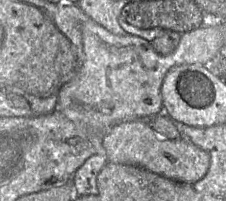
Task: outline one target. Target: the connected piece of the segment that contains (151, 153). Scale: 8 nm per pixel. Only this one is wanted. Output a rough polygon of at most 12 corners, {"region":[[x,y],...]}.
{"region":[[128,120],[103,137],[113,163],[194,184],[210,155],[187,138],[165,139]]}

